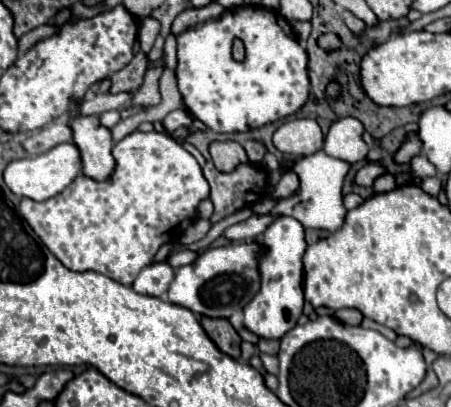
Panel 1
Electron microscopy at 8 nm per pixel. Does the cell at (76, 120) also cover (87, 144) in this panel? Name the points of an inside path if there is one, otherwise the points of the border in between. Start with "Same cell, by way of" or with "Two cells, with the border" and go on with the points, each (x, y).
Same cell, by way of (82, 132)

